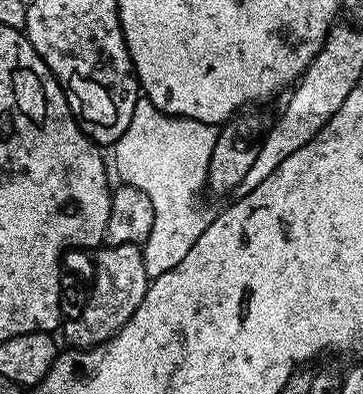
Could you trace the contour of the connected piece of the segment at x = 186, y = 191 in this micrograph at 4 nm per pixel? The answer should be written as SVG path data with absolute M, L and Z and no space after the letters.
M141 97L131 125L112 144L111 163L121 174L120 182L143 189L151 197L151 209L155 209L155 225L151 225L151 233L143 245L143 265L150 280L167 273L167 269L175 269L191 253L191 245L203 237L203 229L207 229L211 215L201 208L201 190L204 192L207 187L214 138L210 124L165 115L152 101Z

